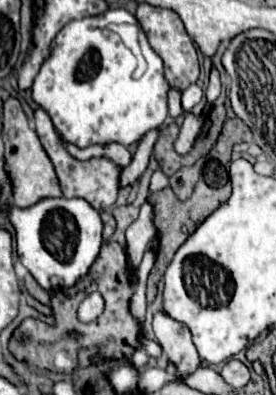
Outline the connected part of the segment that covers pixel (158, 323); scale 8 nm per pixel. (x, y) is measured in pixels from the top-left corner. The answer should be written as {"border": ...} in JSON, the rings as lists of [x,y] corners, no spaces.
{"border":[[[158,311],[154,315],[152,327],[154,327],[156,339],[162,345],[166,357],[176,365],[180,375],[192,373],[194,369],[200,367],[202,361],[198,357],[198,351],[192,343],[190,329],[186,329],[186,325],[172,319],[168,313]]]}

